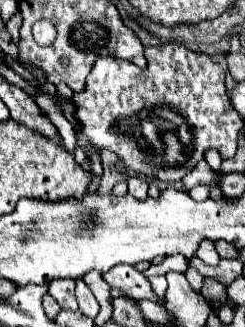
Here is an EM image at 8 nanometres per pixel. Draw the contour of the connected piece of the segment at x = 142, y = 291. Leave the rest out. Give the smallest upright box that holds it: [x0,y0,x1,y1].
[102,265,160,301]

